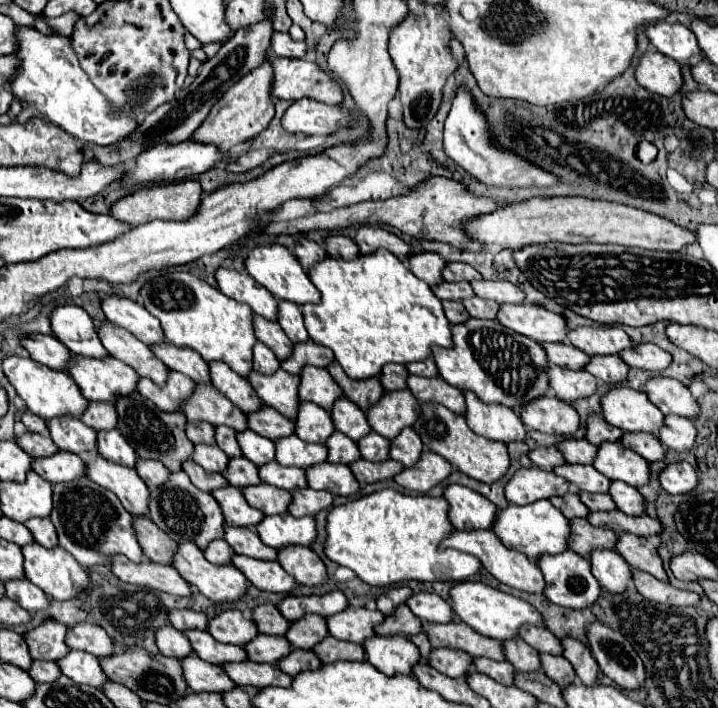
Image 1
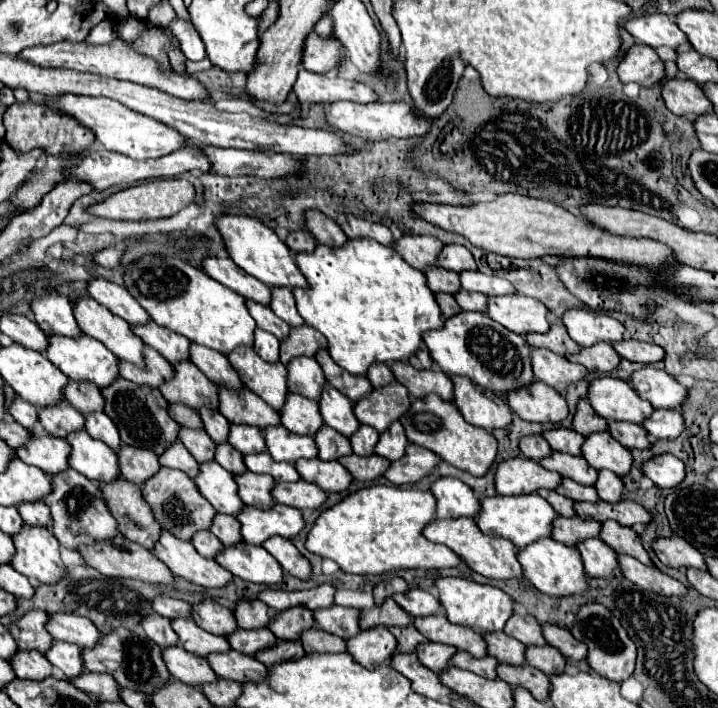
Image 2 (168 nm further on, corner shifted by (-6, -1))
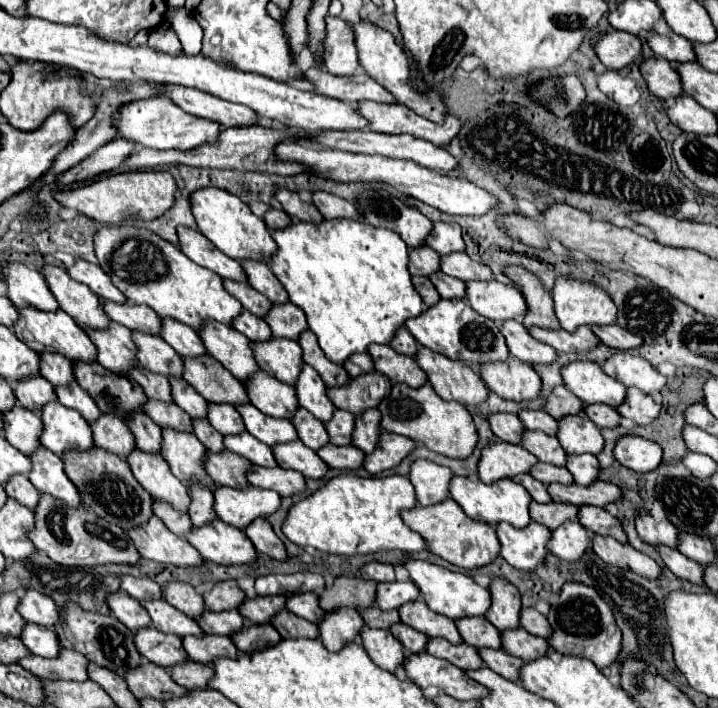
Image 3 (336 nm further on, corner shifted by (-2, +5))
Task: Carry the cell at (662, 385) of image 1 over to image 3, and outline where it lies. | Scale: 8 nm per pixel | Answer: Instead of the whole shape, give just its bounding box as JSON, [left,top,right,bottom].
[602,352,666,394]

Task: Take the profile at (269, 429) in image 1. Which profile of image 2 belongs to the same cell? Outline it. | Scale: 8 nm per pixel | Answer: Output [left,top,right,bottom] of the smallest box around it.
[218,386,280,428]

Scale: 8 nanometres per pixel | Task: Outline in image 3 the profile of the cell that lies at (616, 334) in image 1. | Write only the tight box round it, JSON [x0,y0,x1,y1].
[552,276,616,332]

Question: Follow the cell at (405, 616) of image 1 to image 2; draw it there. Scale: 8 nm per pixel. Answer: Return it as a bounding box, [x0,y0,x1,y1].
[360,598,410,628]

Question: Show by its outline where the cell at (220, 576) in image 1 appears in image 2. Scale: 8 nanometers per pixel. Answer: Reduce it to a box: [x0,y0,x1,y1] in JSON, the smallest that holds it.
[152,530,232,588]

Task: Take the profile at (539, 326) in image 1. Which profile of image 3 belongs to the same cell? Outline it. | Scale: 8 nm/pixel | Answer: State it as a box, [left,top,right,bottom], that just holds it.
[466,280,528,322]

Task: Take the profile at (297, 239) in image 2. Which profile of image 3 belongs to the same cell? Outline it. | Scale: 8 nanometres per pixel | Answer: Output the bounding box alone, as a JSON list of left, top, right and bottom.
[264,208,292,232]

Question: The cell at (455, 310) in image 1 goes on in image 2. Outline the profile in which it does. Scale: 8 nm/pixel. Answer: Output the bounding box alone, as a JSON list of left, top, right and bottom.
[434,292,460,318]

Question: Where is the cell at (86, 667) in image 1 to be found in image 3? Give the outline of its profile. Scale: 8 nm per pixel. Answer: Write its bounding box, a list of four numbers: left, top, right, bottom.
[20,624,60,658]

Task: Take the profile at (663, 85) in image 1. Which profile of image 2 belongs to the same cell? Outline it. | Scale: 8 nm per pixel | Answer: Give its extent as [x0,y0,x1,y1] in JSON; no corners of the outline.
[616,44,664,86]

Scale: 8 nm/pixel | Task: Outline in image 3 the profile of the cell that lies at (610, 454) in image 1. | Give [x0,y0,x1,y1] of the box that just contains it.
[558,414,604,456]

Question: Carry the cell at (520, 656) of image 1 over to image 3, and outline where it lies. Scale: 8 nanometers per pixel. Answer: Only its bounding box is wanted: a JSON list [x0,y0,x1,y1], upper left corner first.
[456,618,502,648]

